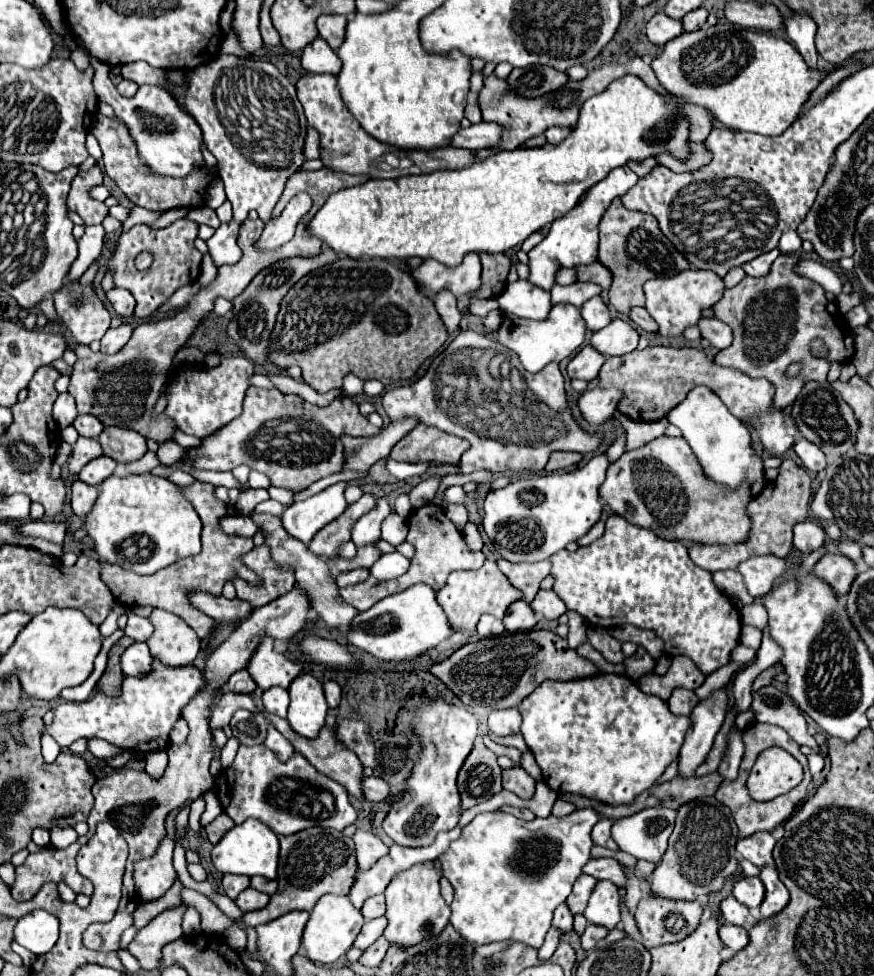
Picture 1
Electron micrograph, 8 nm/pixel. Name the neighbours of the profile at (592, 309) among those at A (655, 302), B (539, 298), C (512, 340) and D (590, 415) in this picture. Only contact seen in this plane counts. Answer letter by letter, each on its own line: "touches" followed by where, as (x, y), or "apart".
A: apart
B: apart
C: touches (583, 318)
D: apart

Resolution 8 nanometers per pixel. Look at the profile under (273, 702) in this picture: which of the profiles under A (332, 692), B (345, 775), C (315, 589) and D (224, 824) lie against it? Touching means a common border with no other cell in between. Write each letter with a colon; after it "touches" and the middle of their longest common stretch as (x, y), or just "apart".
A: apart
B: touches (275, 714)
C: apart
D: apart

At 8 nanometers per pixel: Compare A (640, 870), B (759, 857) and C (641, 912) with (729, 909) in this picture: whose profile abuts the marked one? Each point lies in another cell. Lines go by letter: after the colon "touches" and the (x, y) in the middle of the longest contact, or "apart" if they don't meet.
A: apart
B: apart
C: apart

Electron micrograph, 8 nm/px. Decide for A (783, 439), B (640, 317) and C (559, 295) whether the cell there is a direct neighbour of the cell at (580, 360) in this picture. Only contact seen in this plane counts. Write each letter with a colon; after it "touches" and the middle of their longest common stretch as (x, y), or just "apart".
A: touches (601, 367)
B: apart
C: apart

